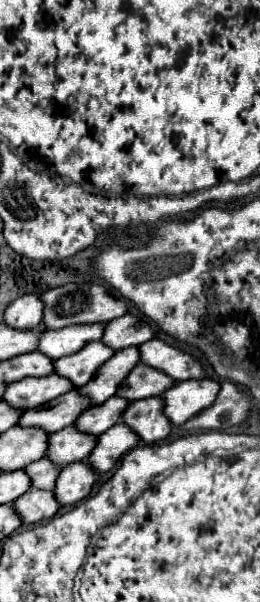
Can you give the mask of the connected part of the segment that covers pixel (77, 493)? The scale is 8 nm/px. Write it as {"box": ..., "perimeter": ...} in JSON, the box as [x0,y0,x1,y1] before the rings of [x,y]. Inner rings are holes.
{"box":[53,463,97,505],"perimeter":[[[73,463],[61,469],[57,477],[57,487],[53,489],[55,501],[59,505],[73,505],[91,493],[97,475],[87,463]]]}

